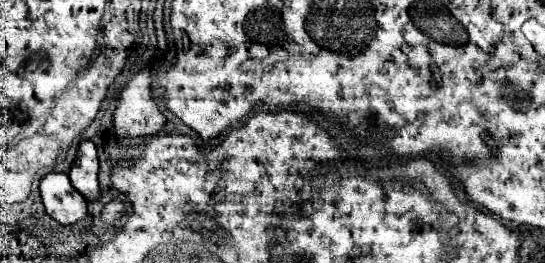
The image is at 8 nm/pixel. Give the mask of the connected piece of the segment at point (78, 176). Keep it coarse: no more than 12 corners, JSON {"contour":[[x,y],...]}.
{"contour":[[82,140],[70,180],[86,200],[100,198],[98,150]]}

